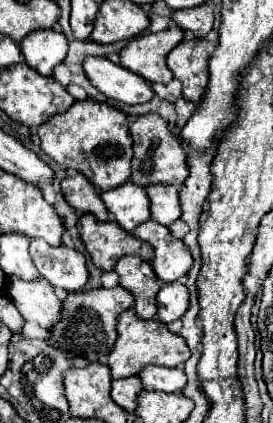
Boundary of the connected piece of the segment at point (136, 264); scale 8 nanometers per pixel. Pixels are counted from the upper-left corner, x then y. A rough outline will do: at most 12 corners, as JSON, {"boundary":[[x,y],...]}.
{"boundary":[[136,255],[116,263],[120,285],[136,297],[138,317],[156,315],[160,281]]}

